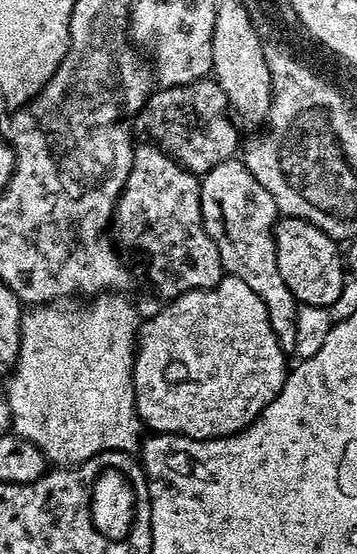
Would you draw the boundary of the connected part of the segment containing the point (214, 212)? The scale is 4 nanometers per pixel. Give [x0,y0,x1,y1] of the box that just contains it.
[201,157,299,353]

